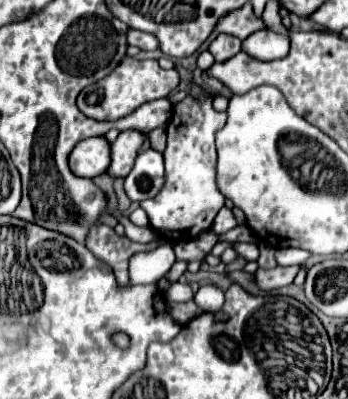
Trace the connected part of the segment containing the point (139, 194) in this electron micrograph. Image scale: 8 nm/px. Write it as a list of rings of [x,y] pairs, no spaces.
[[[148,149],[136,157],[136,163],[126,177],[124,189],[132,201],[144,201],[152,195],[158,195],[164,181],[164,157],[160,151]]]

